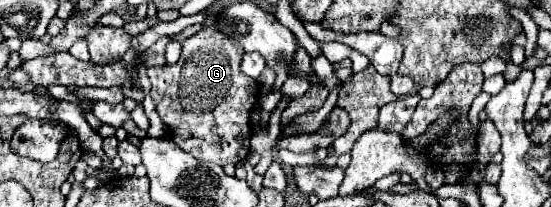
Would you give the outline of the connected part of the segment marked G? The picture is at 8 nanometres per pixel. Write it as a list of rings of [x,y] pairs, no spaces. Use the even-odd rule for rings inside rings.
[[[207,27],[205,33],[197,33],[185,39],[181,59],[175,65],[149,67],[151,97],[161,121],[171,129],[173,141],[195,159],[213,161],[217,165],[239,163],[249,153],[251,137],[251,111],[257,105],[259,83],[241,73],[241,45],[217,31]],[[185,65],[185,85],[181,69]]]

